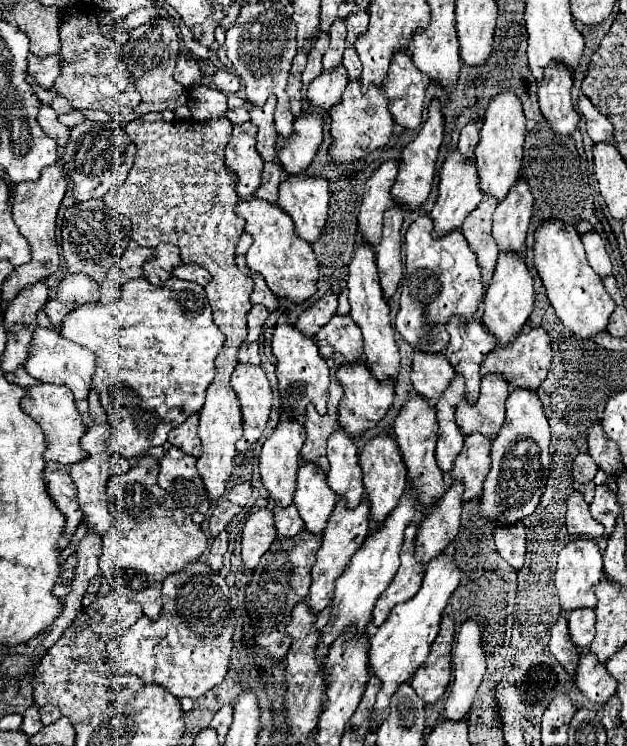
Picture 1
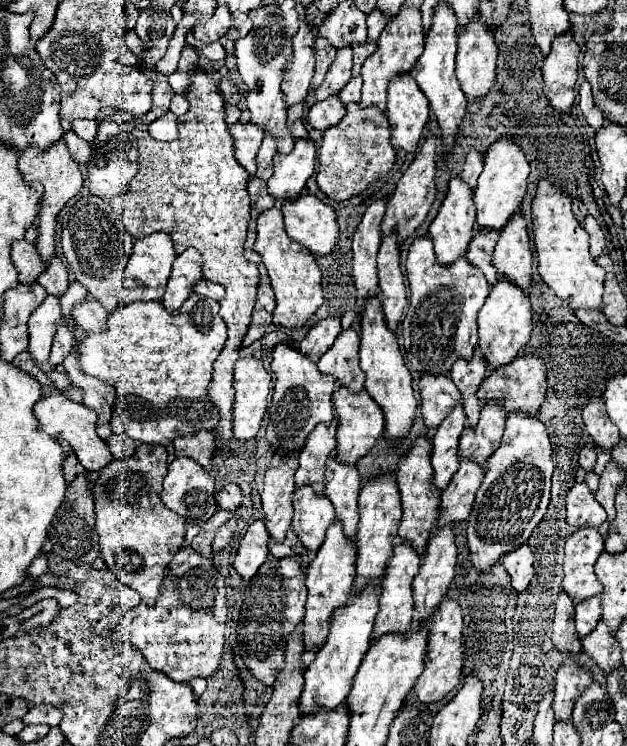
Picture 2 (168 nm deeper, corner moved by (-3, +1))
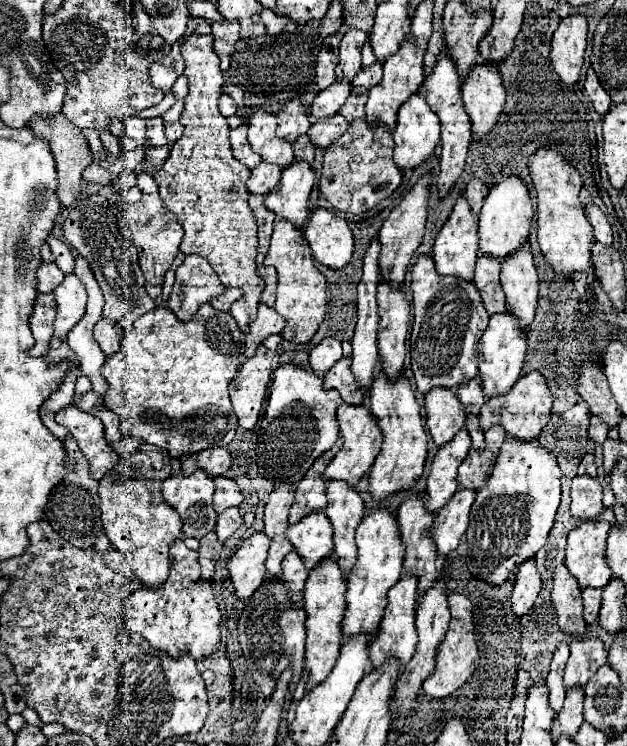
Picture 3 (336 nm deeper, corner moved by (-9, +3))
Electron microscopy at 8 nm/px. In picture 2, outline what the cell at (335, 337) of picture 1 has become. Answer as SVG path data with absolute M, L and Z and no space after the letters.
M353 328L343 330L331 348L319 358L317 368L335 376L351 392L359 392L365 382L365 374L359 366L359 334Z

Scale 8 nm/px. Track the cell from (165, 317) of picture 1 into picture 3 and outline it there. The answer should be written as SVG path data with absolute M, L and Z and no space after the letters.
M157 306L155 310L143 314L135 322L135 328L127 336L123 336L119 352L109 356L101 370L103 378L109 384L105 404L119 416L123 434L159 446L167 450L171 458L183 458L187 454L197 454L213 446L227 446L233 440L237 430L237 416L231 408L227 386L239 372L245 358L241 330L233 316L227 312L213 314L211 340L207 330L209 330L207 320L195 318L187 324L181 324L177 316L169 312L169 308Z

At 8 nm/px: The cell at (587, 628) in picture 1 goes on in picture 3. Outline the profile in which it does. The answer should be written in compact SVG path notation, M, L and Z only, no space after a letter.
M583 588L581 592L583 602L585 602L585 622L593 624L599 616L599 608L601 608L601 590L599 588Z

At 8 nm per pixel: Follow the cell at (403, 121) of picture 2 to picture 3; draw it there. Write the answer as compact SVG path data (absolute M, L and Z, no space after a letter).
M421 94L411 96L407 104L401 106L393 140L393 160L399 170L419 168L433 156L439 144L439 118L431 112Z

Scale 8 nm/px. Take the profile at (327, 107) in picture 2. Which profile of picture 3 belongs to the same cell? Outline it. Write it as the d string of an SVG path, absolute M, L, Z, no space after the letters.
M337 114L337 116L333 116L331 120L317 120L311 128L309 128L309 132L307 132L307 136L309 136L309 140L311 140L311 144L315 146L315 148L321 148L321 150L325 150L325 148L329 148L337 138L341 138L345 132L347 132L347 120L341 116L341 114Z

